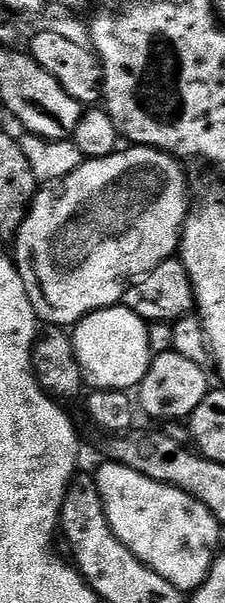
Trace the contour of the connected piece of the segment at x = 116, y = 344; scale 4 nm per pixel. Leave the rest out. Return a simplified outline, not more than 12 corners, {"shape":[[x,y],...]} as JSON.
{"shape":[[94,311],[71,340],[84,384],[138,388],[153,358],[144,319]]}

